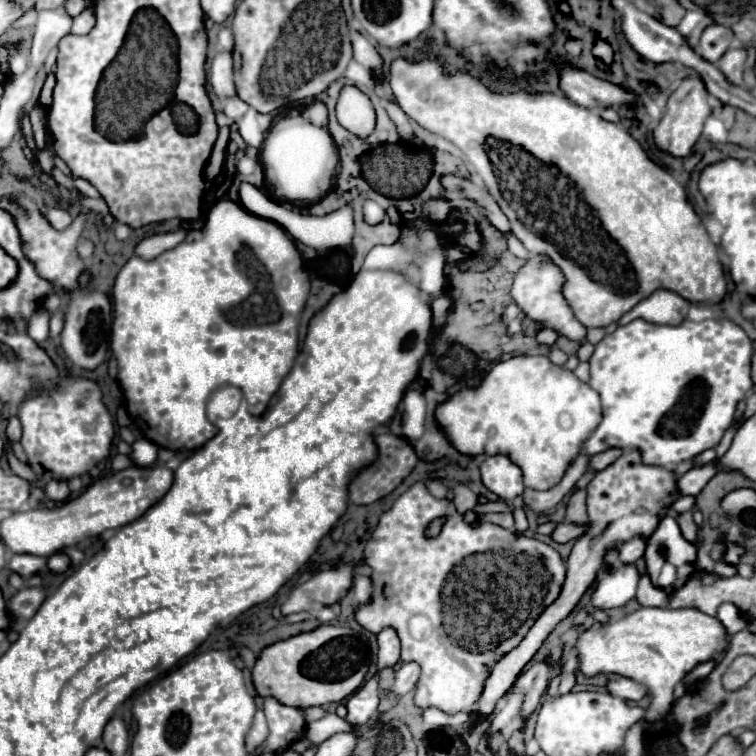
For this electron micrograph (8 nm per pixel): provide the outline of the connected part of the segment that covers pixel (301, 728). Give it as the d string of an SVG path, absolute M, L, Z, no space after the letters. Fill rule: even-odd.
M274 697L264 699L264 713L268 719L268 751L286 751L294 741L302 739L306 733L304 711L298 707L288 707Z

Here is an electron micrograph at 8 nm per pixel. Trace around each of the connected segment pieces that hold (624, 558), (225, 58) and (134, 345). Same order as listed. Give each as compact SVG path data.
M630 539L630 543L624 543L618 551L618 559L620 563L628 565L628 563L636 563L646 549L646 539Z
M222 51L214 57L208 81L214 87L218 97L230 97L236 93L234 77L232 77L232 53L230 51Z
M218 201L208 217L206 217L206 225L202 229L202 239L192 241L192 243L180 243L178 247L162 253L160 257L146 261L140 257L132 257L122 271L116 277L114 289L112 289L112 297L114 297L114 325L112 325L112 353L118 361L118 381L120 387L124 391L124 399L126 399L126 409L130 413L130 417L134 419L134 423L138 425L138 429L142 431L142 435L146 439L150 439L152 443L156 443L158 447L170 449L170 451L180 451L180 449L198 449L202 447L206 441L210 441L216 435L216 427L212 423L208 423L206 417L206 403L210 399L210 395L224 385L234 385L238 387L246 401L248 401L248 411L252 415L262 415L262 411L266 409L266 403L270 401L270 395L274 395L274 391L278 391L282 379L288 375L288 371L294 365L296 355L301 351L299 349L299 327L298 319L302 313L302 307L308 299L308 289L310 289L310 275L304 269L302 257L298 253L298 249L294 247L292 239L288 237L288 233L284 231L284 227L280 227L278 223L270 221L270 219L262 219L258 215L252 215L250 211L246 211L244 207L240 207L234 201Z

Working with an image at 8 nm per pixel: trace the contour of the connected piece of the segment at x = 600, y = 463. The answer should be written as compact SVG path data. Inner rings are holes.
M608 449L608 451L602 451L602 453L598 453L598 455L594 455L594 457L592 457L590 465L592 465L592 469L602 471L604 467L612 465L612 463L622 455L622 453L624 453L622 449Z

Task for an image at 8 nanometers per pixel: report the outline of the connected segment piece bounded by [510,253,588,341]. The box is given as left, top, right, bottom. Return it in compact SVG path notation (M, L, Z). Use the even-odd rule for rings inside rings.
M540 253L532 255L516 273L512 283L512 299L518 303L518 307L524 311L524 315L536 323L552 327L556 333L568 337L570 341L584 341L586 339L586 327L576 319L570 303L562 295L562 285L566 283L564 273L560 267L550 259L550 255Z

